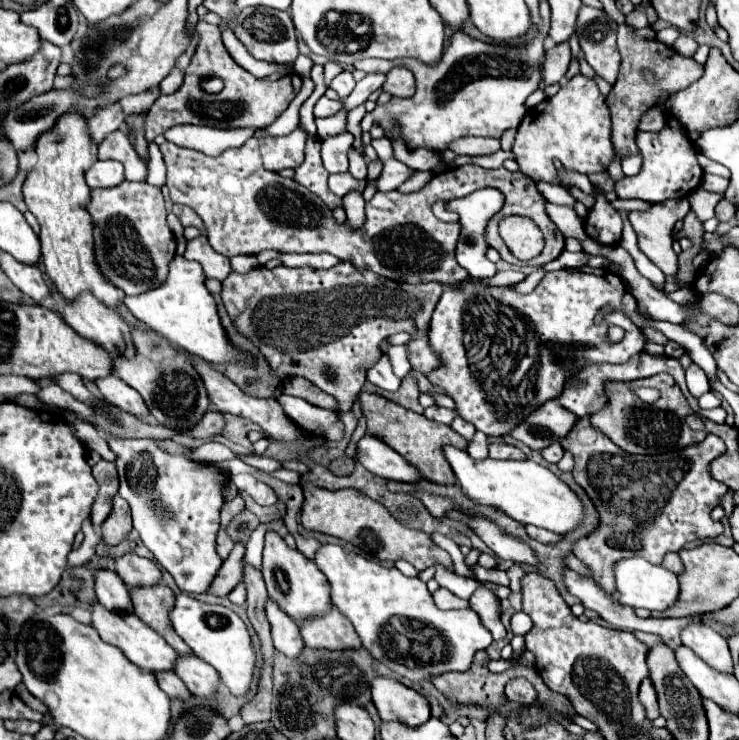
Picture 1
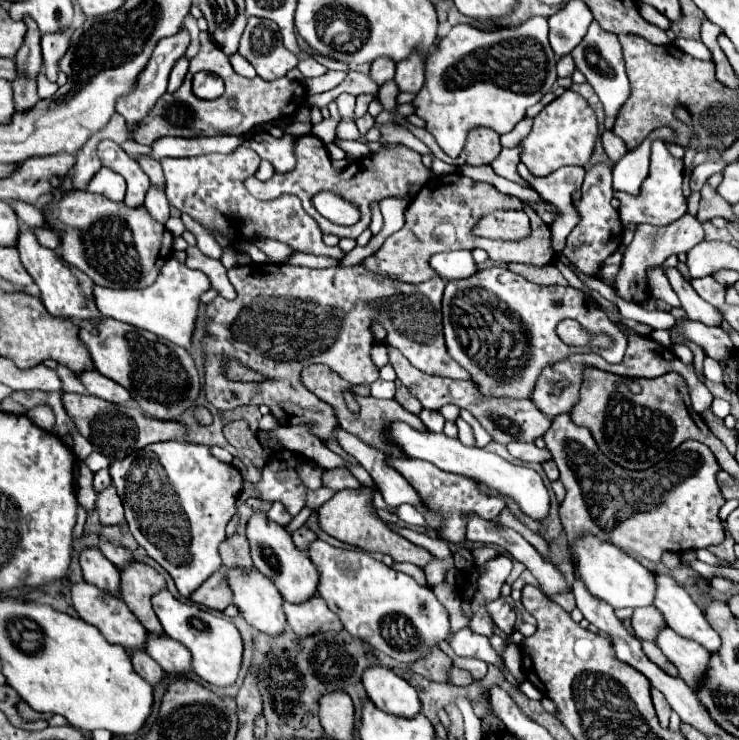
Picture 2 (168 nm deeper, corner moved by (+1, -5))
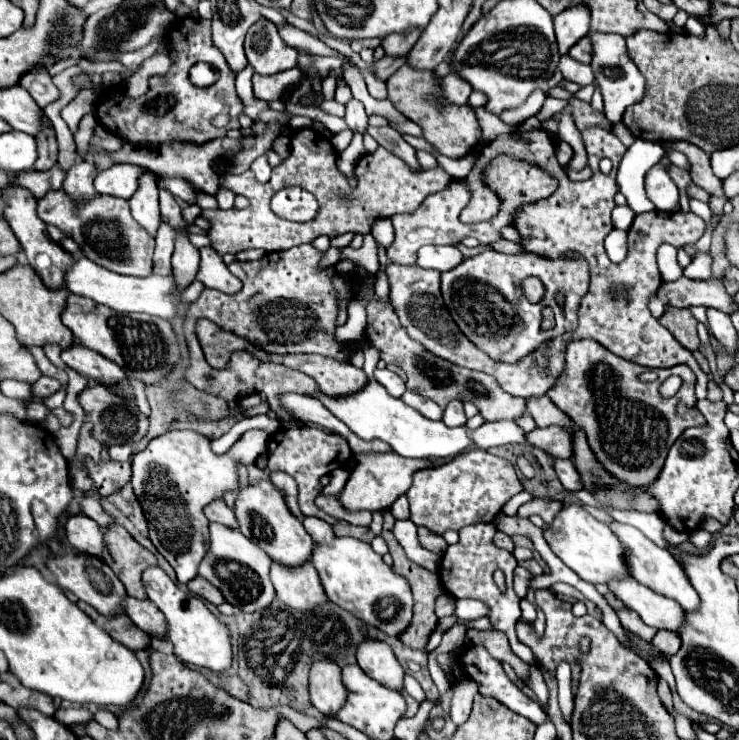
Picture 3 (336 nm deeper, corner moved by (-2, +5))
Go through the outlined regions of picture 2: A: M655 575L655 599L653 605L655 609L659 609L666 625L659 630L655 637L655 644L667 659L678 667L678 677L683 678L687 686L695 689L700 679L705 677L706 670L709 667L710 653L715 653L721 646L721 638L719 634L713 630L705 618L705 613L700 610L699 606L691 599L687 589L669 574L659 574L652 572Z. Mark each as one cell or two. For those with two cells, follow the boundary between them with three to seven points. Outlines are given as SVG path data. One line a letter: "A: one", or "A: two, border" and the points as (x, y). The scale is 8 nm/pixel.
A: two, border (665, 625), (668, 625), (676, 633), (696, 641), (709, 653)

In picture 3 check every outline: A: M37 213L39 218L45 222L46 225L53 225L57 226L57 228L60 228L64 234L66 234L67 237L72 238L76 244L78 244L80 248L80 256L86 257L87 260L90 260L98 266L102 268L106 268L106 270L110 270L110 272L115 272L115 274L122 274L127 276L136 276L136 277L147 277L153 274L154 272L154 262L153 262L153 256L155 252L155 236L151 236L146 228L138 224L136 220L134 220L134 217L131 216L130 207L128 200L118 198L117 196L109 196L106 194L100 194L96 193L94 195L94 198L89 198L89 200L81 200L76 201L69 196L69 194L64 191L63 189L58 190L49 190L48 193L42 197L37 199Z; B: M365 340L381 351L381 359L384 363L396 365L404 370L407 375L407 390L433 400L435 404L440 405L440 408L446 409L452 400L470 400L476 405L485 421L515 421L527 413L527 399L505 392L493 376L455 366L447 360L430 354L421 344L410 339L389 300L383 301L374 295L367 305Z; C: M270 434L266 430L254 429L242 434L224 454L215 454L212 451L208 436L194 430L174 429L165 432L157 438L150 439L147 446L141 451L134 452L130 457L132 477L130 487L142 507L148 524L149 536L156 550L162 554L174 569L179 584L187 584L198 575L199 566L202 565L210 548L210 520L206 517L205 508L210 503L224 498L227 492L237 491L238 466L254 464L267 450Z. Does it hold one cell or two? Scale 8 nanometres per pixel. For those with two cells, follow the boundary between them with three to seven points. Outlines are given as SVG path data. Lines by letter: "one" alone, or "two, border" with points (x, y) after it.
A: one
B: one
C: one

